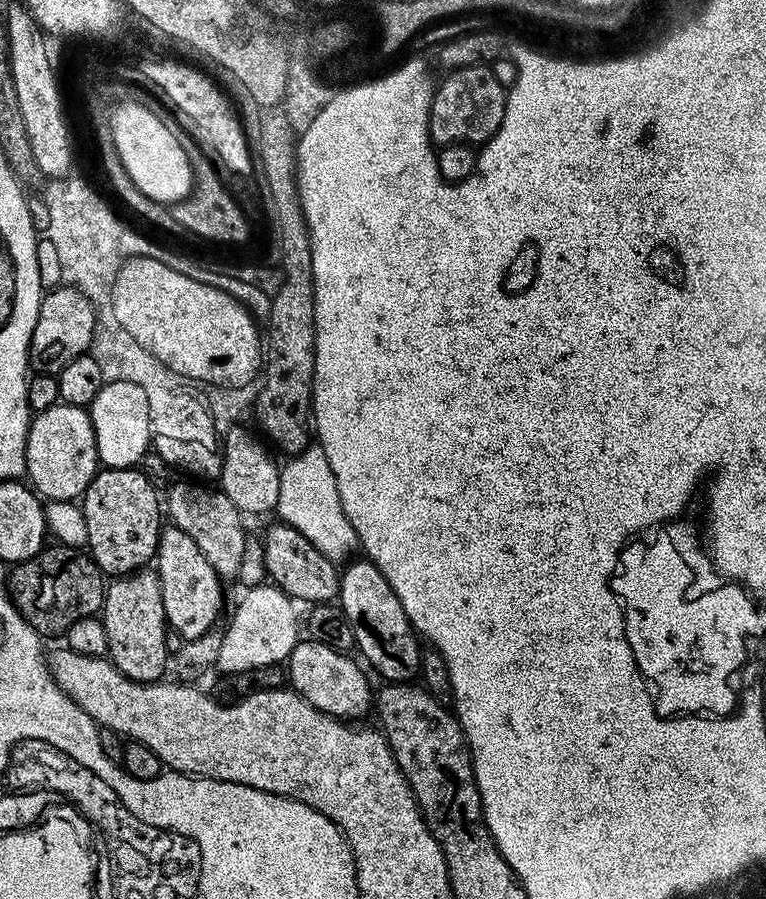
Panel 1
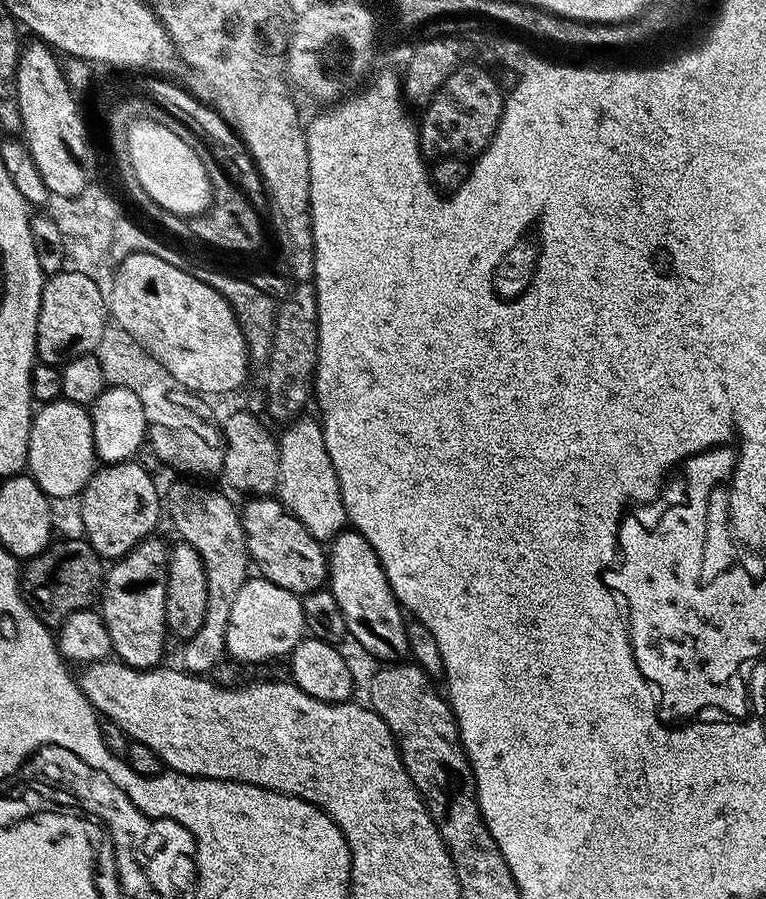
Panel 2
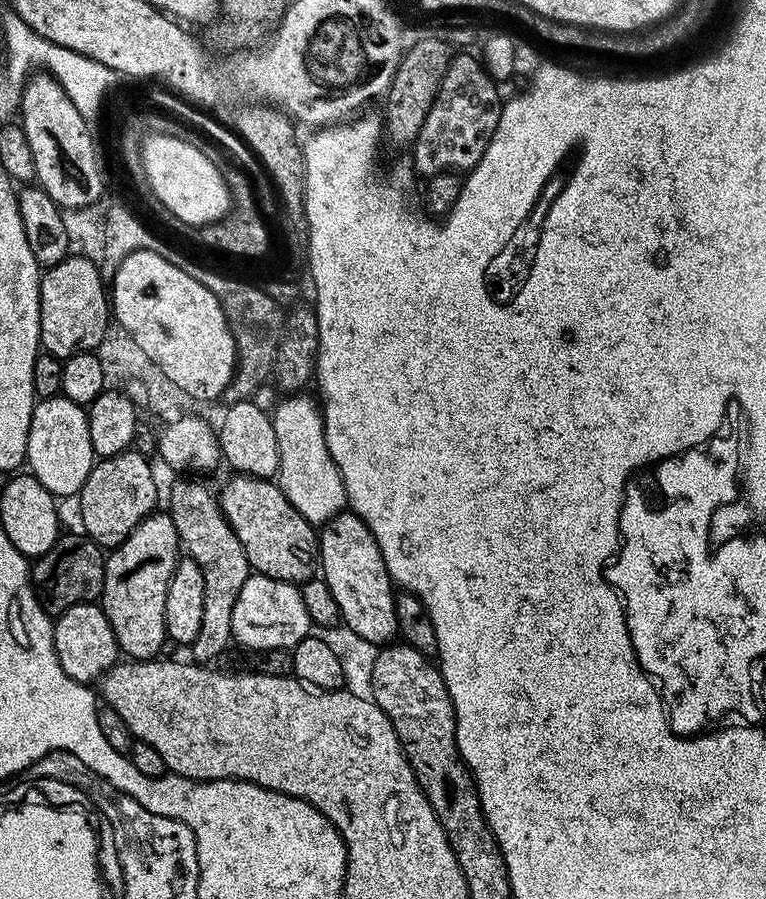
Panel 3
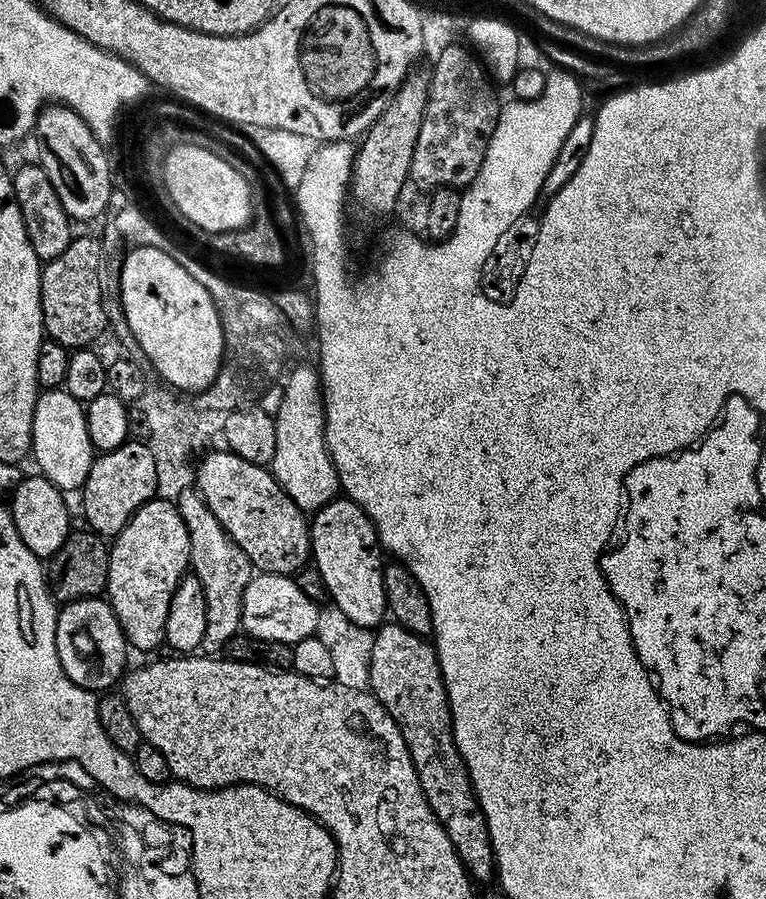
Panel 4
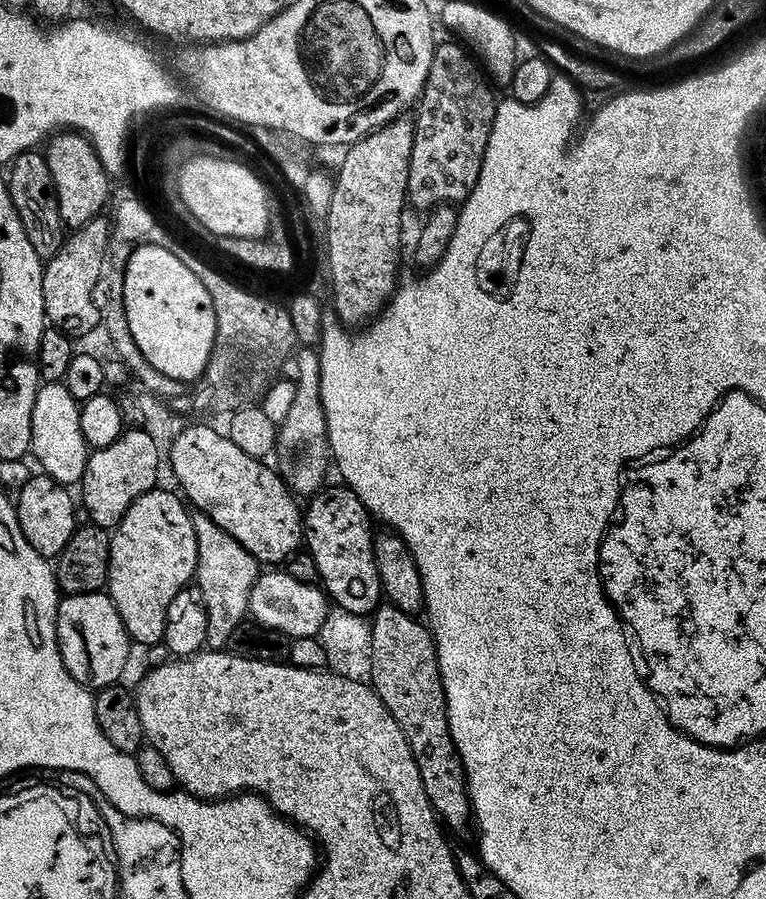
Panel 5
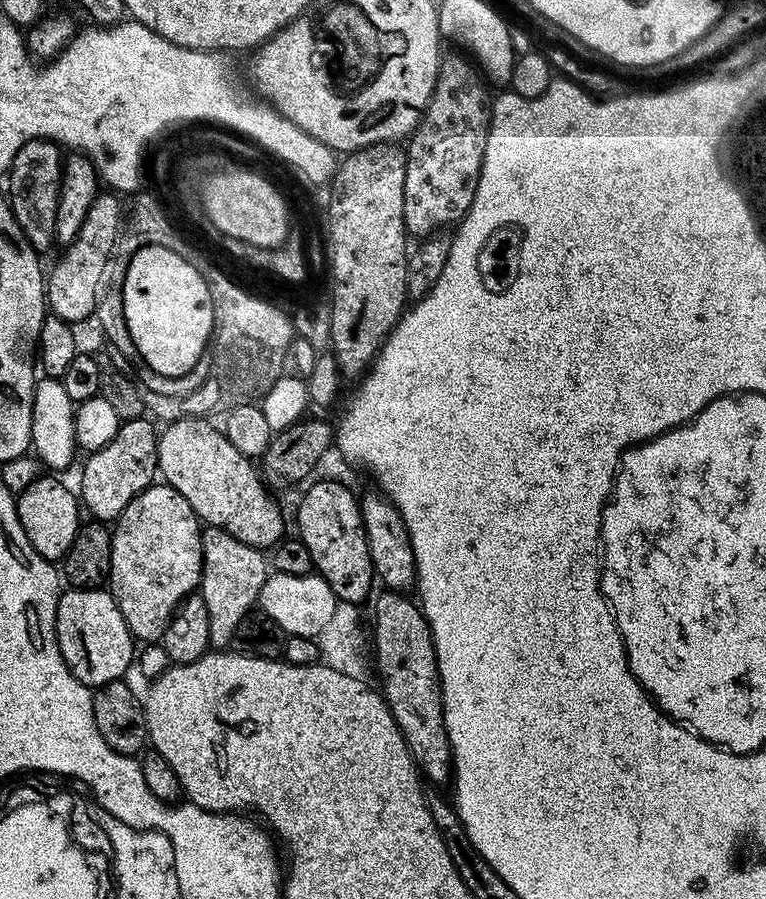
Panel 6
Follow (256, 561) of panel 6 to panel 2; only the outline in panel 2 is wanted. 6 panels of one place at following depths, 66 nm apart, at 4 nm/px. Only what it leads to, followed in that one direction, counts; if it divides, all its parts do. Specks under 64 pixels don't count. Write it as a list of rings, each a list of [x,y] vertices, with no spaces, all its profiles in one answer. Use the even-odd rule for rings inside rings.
[[[176,478],[166,497],[166,512],[172,515],[172,524],[180,535],[177,537],[196,551],[206,574],[208,609],[202,618],[202,626],[183,641],[182,668],[193,674],[211,674],[214,666],[226,659],[226,626],[230,626],[230,610],[238,598],[238,590],[242,590],[250,578],[250,557],[240,521],[241,509],[232,505],[230,497],[204,484],[207,483],[192,478]]]

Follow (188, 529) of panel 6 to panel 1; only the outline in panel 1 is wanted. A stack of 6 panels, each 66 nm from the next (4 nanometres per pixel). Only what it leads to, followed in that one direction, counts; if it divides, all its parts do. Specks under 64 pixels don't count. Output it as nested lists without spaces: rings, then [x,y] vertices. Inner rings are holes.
[[[152,570],[133,572],[130,576],[121,576],[113,579],[107,585],[104,593],[104,607],[102,619],[106,638],[108,639],[107,659],[112,661],[113,666],[126,678],[137,680],[143,684],[150,684],[161,679],[164,667],[169,667],[170,655],[166,650],[166,621],[164,619],[164,607],[162,606],[162,590],[160,578]]]

